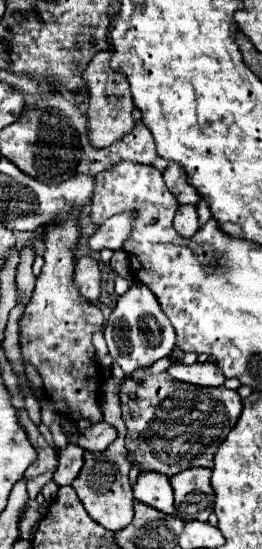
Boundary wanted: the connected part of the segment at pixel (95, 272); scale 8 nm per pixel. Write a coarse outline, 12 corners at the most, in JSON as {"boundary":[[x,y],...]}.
{"boundary":[[92,256],[74,260],[74,284],[98,302],[102,268]]}

